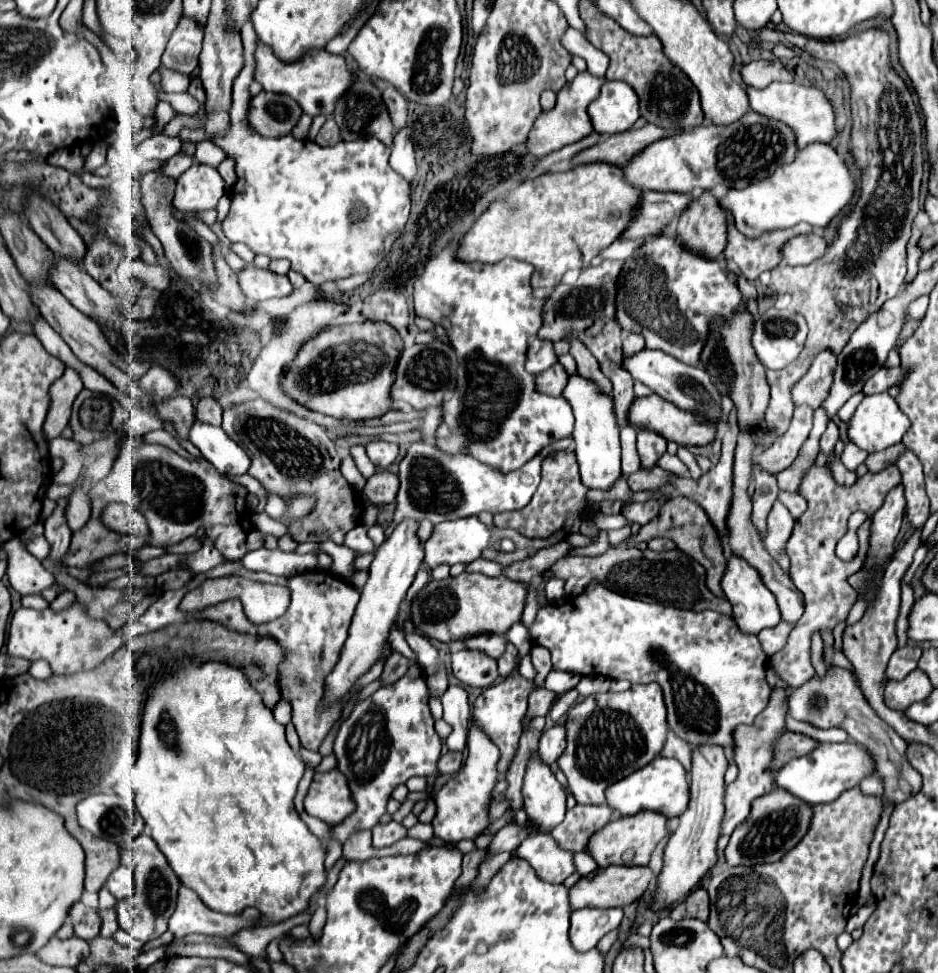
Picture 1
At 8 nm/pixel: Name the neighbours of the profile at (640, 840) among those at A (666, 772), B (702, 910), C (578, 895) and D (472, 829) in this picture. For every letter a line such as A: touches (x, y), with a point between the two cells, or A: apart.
A: touches (642, 810)
B: apart
C: touches (623, 865)
D: apart

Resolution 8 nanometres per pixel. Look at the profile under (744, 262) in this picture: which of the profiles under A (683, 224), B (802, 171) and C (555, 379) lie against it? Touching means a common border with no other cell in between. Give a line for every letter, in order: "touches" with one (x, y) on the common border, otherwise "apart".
A: touches (727, 233)
B: touches (764, 232)
C: apart

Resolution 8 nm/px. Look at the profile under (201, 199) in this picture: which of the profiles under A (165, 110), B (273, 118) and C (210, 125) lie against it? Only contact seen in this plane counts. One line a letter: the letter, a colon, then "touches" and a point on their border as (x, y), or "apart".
A: apart
B: apart
C: apart

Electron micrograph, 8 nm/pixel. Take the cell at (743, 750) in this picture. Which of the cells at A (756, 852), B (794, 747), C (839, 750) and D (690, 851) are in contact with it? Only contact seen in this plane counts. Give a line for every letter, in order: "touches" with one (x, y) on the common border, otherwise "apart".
A: touches (750, 808)
B: touches (773, 753)
C: touches (773, 780)
D: touches (723, 810)

